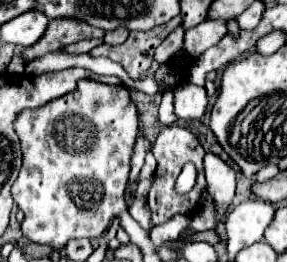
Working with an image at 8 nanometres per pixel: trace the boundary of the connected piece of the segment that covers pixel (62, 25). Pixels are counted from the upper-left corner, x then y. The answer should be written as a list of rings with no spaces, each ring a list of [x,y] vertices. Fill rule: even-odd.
[[[50,20],[42,40],[38,40],[34,48],[24,48],[24,58],[28,62],[42,54],[56,52],[66,44],[72,44],[84,38],[102,38],[102,36],[104,32],[100,28],[90,28],[88,24],[82,24],[78,20]]]

